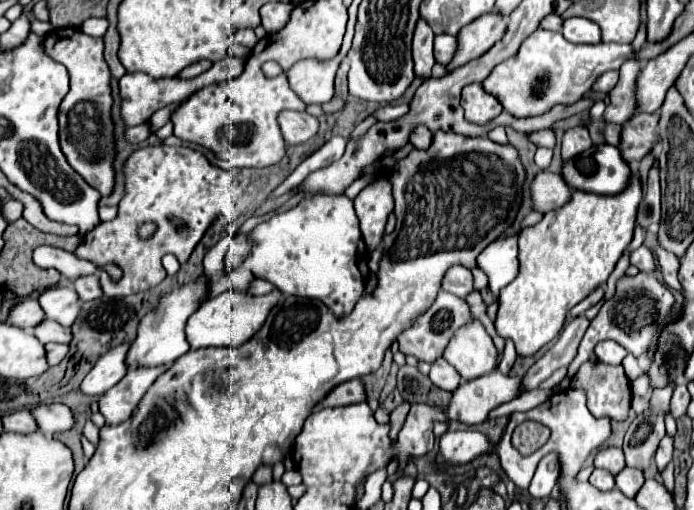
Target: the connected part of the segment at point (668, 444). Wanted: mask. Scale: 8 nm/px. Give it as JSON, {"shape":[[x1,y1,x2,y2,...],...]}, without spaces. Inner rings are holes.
{"shape":[[664,435,664,439,659,443,654,462,660,473,665,469,666,463,672,459,672,443,674,443,674,437,670,435]]}

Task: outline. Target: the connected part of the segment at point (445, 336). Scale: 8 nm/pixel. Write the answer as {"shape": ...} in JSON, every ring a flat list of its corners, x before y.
{"shape":[[440,291,434,305,422,315,416,319,416,323,406,329,404,333,400,333,398,337,398,345,400,345,400,351,404,355,414,355,418,361,426,361,426,363,434,363,438,357,442,357,450,337,454,337,454,333,466,325,474,321,474,315,470,313,470,305,460,299,460,297,454,297,452,293,446,293,446,291]]}

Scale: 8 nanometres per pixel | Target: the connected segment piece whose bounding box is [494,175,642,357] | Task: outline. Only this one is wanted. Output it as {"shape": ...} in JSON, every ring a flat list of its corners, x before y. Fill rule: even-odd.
{"shape":[[632,175,626,191,618,195,594,195,574,191,572,201,564,207,554,209,544,215,544,219,532,227,524,227,518,235,518,261,520,271,512,283,508,283,498,297,498,313,496,313,496,333,502,339,512,339,520,357,534,355,540,347,550,343,564,327,564,319,568,311,588,297,592,289,606,283,610,273,616,267,616,261,626,251,634,233,634,217,638,211,638,203,642,199,640,181]]}

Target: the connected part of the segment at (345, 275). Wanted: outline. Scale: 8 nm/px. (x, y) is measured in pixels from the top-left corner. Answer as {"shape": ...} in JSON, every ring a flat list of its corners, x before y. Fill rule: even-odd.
{"shape":[[314,195,312,199,304,199,300,205,292,207,288,211,276,213,270,217,270,221,254,227,252,241,256,245,254,245,248,265,254,273,254,277,274,283,284,295,318,299,324,305,328,305,336,315,348,315,354,309,360,295,364,293,366,279,368,279,368,263,366,263,368,251,362,243,354,205,346,195,342,195,342,197]]}

